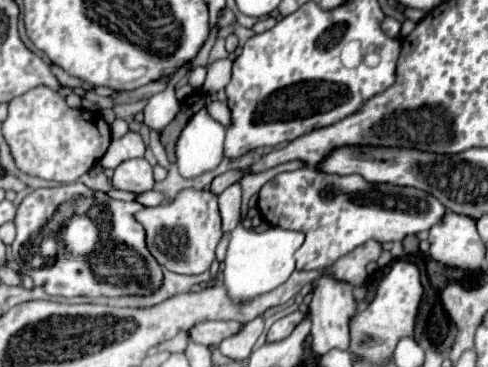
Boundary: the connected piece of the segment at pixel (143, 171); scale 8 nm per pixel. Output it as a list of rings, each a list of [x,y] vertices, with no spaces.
[[[132,158],[122,162],[112,176],[112,184],[118,190],[128,190],[128,192],[148,192],[154,186],[152,178],[152,166],[146,162],[146,158]]]

